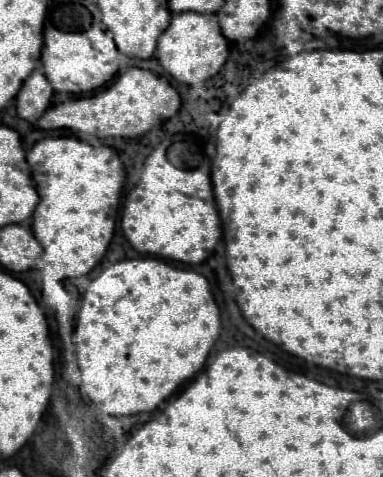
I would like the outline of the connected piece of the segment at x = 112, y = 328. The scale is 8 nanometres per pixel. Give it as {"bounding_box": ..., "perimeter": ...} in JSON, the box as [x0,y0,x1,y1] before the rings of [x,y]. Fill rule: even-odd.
{"bounding_box":[60,234,221,416],"perimeter":[[[114,234],[113,239],[109,245],[107,253],[103,260],[90,272],[89,275],[80,276],[77,278],[69,279],[63,282],[60,289],[60,295],[65,295],[67,306],[77,309],[77,326],[75,326],[75,354],[77,354],[77,368],[79,368],[79,376],[81,376],[81,392],[105,414],[111,414],[111,416],[131,416],[131,414],[139,414],[139,412],[151,412],[155,410],[165,398],[169,398],[173,394],[173,390],[177,388],[179,382],[191,378],[193,374],[197,374],[203,364],[205,364],[205,358],[209,356],[209,350],[211,346],[215,344],[217,336],[219,336],[219,328],[221,328],[221,322],[219,322],[219,308],[217,304],[213,302],[211,298],[211,292],[209,292],[209,286],[207,286],[207,280],[193,272],[193,270],[179,270],[179,268],[173,268],[171,264],[167,262],[161,262],[157,258],[139,258],[145,256],[135,250],[128,243],[125,234]],[[71,284],[76,287],[78,292],[82,295],[71,294]]]}

